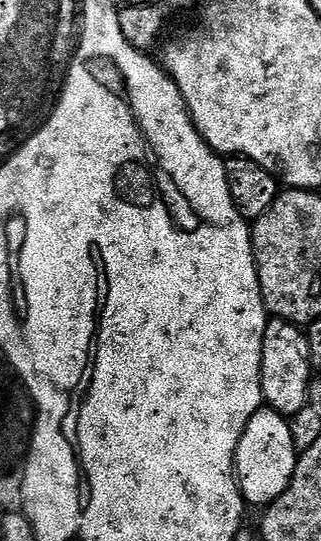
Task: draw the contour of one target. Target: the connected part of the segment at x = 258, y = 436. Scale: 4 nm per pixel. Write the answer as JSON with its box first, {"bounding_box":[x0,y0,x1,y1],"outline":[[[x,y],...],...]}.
{"bounding_box":[234,408,300,508],"outline":[[[269,408],[257,410],[240,436],[234,457],[234,477],[238,480],[243,503],[247,507],[265,508],[284,496],[288,484],[292,484],[299,457],[300,451],[292,444],[292,428],[287,415]]]}

